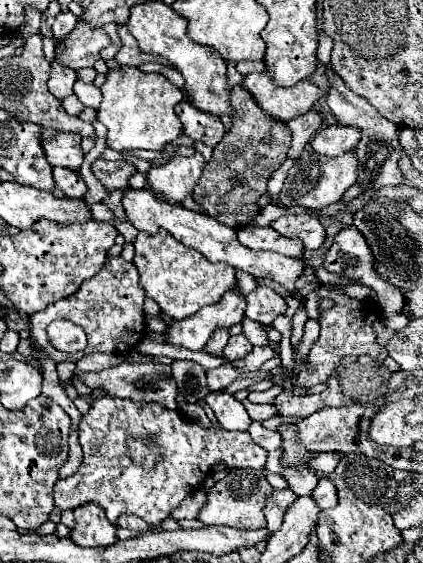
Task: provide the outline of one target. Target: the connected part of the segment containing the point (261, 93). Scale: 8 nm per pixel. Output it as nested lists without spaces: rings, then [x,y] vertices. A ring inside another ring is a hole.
[[[251,73],[243,79],[245,89],[253,93],[263,111],[271,117],[289,121],[313,109],[313,105],[323,97],[321,87],[303,79],[293,87],[279,87],[273,83],[269,73]]]

